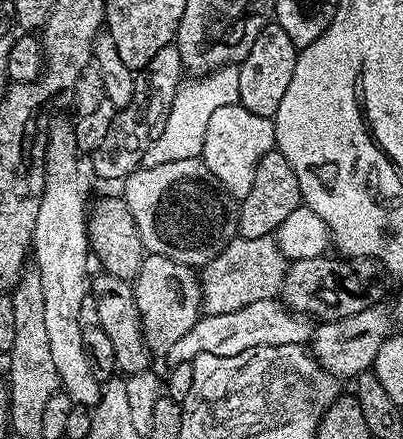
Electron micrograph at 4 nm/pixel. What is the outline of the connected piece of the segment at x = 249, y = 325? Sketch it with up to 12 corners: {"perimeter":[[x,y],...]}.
{"perimeter":[[282,301],[204,313],[168,363],[310,343],[313,322]]}

